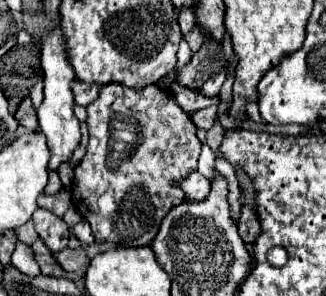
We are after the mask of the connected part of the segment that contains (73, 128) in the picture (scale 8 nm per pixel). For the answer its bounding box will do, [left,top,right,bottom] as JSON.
[38,26,80,172]

